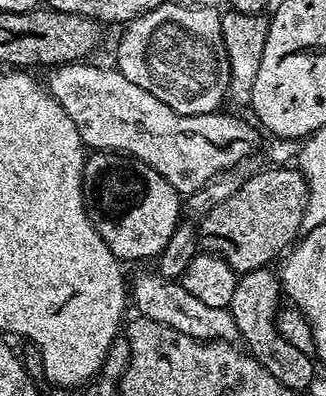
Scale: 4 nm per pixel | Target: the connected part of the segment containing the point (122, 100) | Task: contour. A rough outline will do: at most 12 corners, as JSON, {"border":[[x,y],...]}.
{"border":[[115,67],[51,69],[89,149],[181,194],[245,163],[257,129],[183,116]]}

